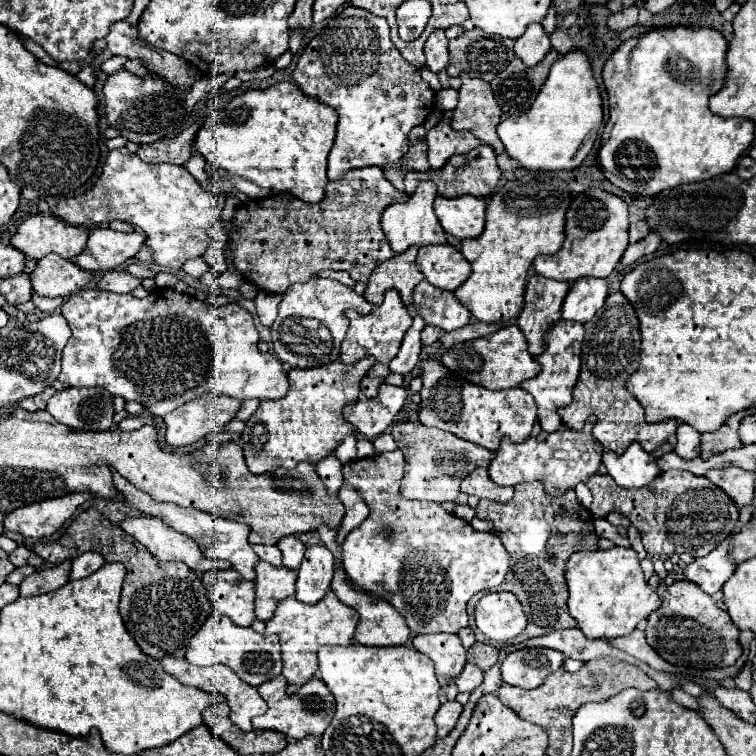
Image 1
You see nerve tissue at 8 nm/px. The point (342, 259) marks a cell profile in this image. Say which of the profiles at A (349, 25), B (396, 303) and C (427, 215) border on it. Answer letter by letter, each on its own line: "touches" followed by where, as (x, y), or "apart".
A: touches (355, 168)
B: apart
C: touches (381, 225)

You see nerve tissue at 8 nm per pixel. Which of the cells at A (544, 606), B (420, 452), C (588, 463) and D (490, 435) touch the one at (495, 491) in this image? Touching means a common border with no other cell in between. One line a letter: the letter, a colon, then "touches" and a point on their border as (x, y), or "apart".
A: touches (507, 501)
B: touches (468, 474)
C: touches (495, 482)
D: apart

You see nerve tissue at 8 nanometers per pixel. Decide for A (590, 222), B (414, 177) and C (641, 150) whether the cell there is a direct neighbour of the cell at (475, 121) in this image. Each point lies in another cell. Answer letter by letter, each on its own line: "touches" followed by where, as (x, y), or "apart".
A: apart
B: touches (491, 146)
C: apart

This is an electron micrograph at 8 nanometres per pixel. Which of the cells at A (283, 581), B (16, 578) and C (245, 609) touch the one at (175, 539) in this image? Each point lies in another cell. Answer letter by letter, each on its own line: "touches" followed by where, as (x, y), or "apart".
A: apart
B: apart
C: touches (215, 569)

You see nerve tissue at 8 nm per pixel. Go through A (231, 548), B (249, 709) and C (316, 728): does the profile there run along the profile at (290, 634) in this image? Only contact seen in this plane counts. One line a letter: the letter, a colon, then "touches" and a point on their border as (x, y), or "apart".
A: apart
B: apart
C: touches (298, 688)

